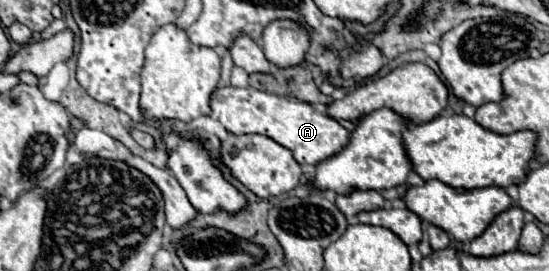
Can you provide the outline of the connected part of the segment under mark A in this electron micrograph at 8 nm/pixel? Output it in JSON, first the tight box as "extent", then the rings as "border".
{"extent":[210,87,350,165],"border":[[[220,87],[214,91],[210,107],[212,107],[210,117],[220,121],[222,127],[228,129],[230,133],[268,135],[282,147],[290,149],[300,165],[316,165],[318,161],[324,161],[326,157],[330,157],[330,153],[338,153],[350,137],[350,131],[340,127],[332,117],[318,113],[312,105],[292,101],[288,97],[280,97],[274,93],[258,91],[254,87],[246,89]]]}

